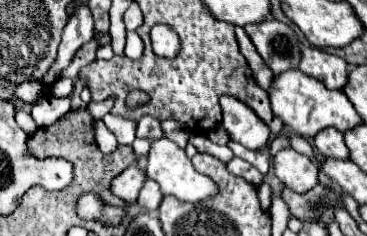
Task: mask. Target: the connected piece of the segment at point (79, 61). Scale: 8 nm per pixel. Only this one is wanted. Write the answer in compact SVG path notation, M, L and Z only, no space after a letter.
M94 39L94 41L90 41L90 43L86 43L86 45L82 45L80 49L78 49L78 53L74 55L74 61L68 65L68 69L62 73L62 77L70 77L70 79L76 79L78 77L78 71L88 63L92 63L94 59L96 59L96 49L100 47L100 43Z

